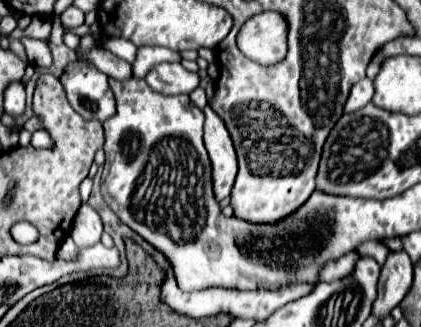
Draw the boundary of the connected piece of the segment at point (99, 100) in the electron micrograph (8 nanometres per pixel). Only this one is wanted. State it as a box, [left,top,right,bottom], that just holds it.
[61,64,115,122]

